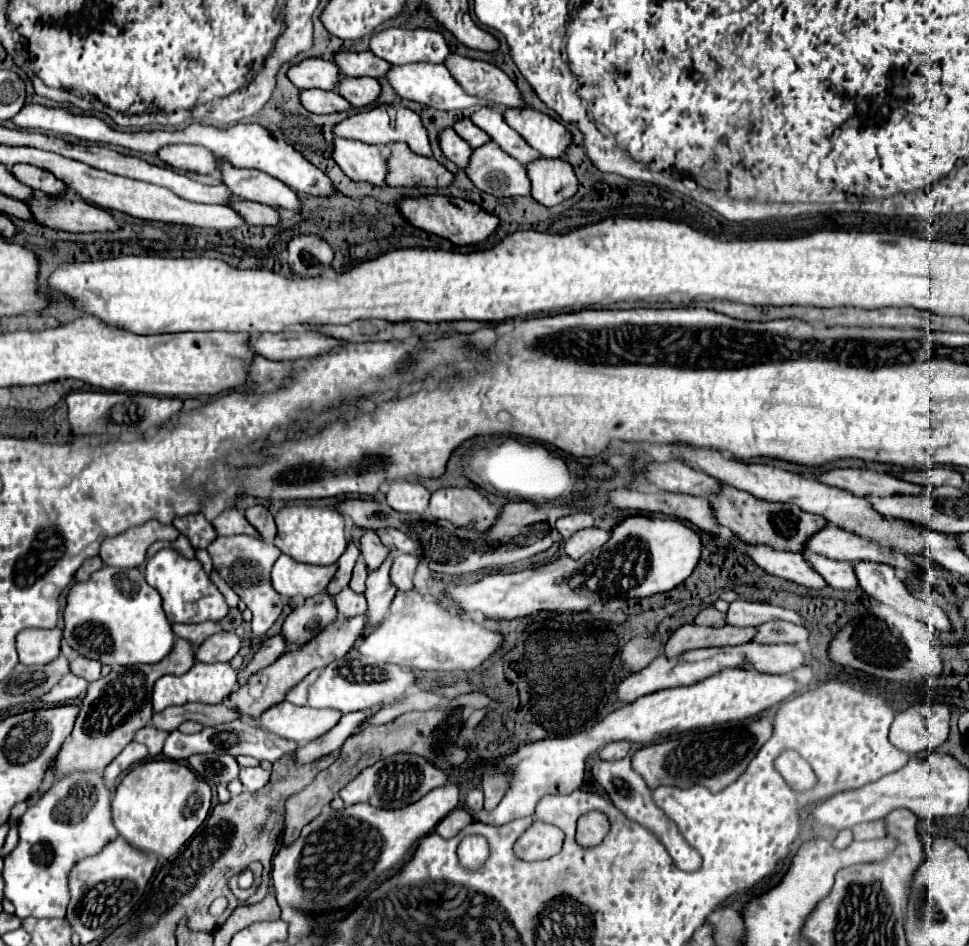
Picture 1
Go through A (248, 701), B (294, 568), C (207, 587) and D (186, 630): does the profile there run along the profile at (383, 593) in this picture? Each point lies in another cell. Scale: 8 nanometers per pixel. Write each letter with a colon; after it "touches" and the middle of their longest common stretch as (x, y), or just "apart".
A: touches (365, 622)
B: apart
C: apart
D: apart

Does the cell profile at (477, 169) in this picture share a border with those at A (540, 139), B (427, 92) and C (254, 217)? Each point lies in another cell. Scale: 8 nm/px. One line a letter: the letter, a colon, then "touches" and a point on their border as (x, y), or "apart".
A: apart
B: apart
C: apart

